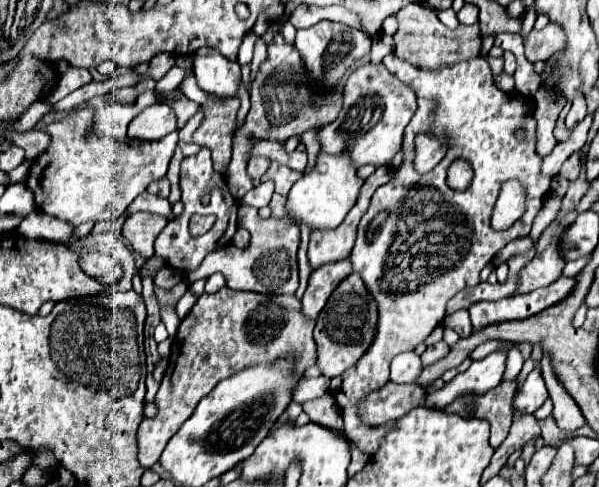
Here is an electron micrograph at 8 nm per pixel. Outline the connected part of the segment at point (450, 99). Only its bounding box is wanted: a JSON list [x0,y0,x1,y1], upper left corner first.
[329,54,551,456]

